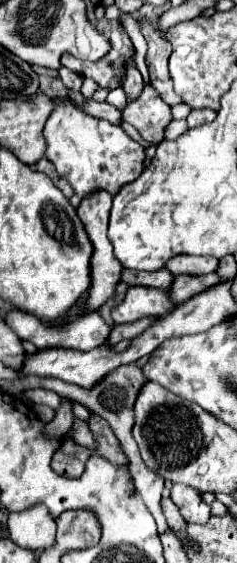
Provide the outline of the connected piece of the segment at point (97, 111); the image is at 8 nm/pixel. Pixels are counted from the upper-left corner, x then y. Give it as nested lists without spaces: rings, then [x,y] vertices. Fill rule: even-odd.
[[[51,97],[55,103],[65,103],[65,101],[69,101],[71,105],[75,105],[75,107],[81,107],[87,115],[91,115],[91,117],[97,117],[97,119],[105,119],[105,121],[109,121],[109,123],[113,123],[113,125],[119,125],[121,123],[121,113],[119,113],[119,109],[115,109],[113,105],[109,105],[107,101],[103,101],[103,103],[99,103],[99,101],[95,101],[95,99],[85,99],[85,103],[83,105],[79,105],[79,103],[75,103],[75,101],[71,101],[69,97]]]

